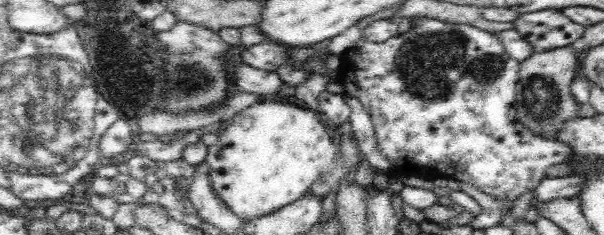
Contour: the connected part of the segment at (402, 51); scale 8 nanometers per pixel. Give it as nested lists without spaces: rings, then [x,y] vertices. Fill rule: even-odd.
[[[422,18],[412,30],[403,35],[391,37],[384,43],[372,43],[362,40],[362,37],[356,42],[355,46],[345,51],[339,56],[341,66],[338,69],[339,81],[343,85],[346,93],[357,97],[363,106],[368,110],[371,123],[376,134],[376,144],[378,144],[378,152],[388,159],[390,162],[390,170],[392,173],[386,174],[390,182],[400,180],[402,177],[420,177],[420,179],[428,179],[432,182],[447,182],[455,185],[456,183],[470,183],[478,191],[502,200],[504,209],[502,209],[502,217],[506,217],[510,213],[509,203],[518,199],[520,195],[534,189],[544,178],[544,169],[562,163],[568,155],[570,155],[570,146],[558,140],[547,140],[542,136],[533,134],[524,124],[516,119],[516,106],[520,100],[515,90],[519,78],[520,62],[511,58],[502,48],[502,44],[498,42],[496,35],[480,30],[466,24],[444,23],[443,20]]]

